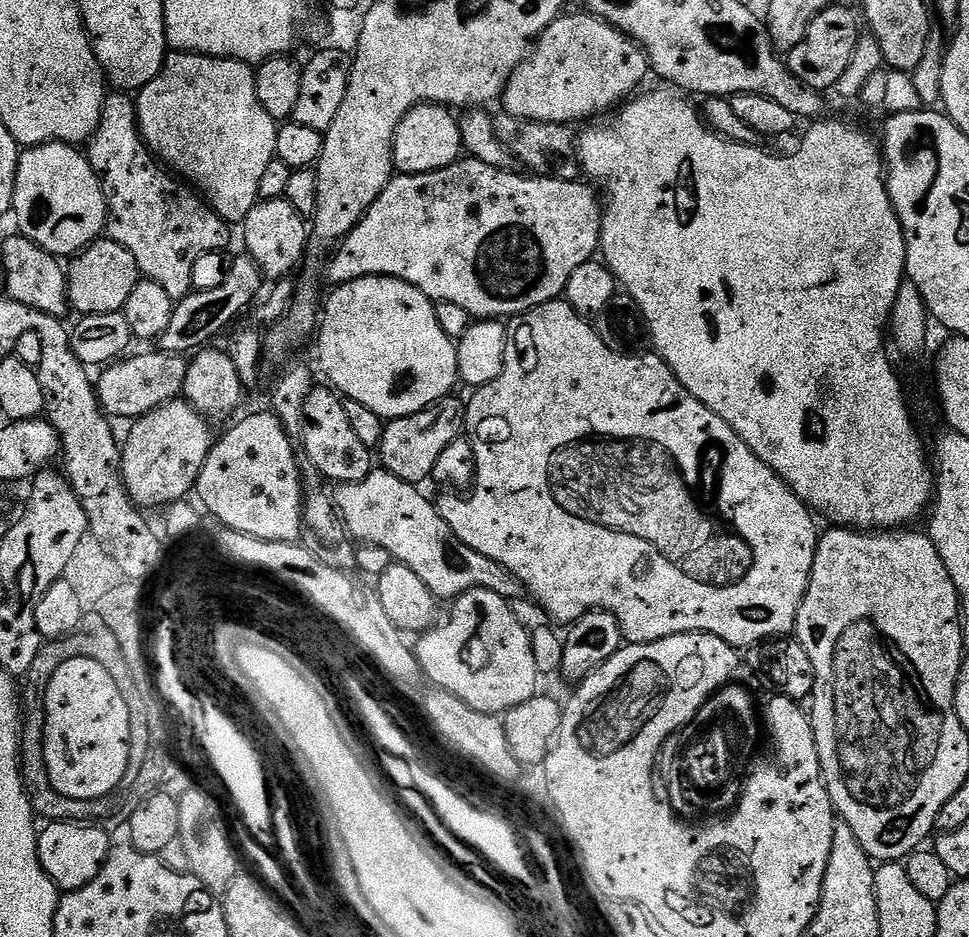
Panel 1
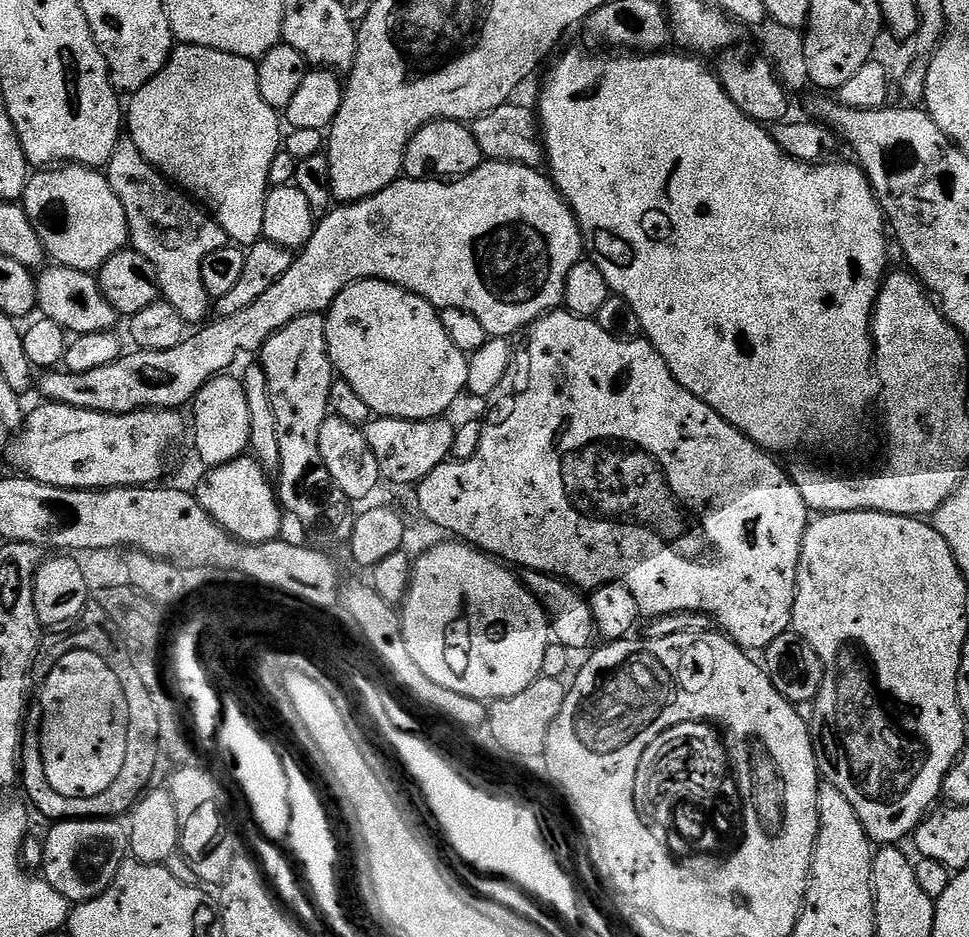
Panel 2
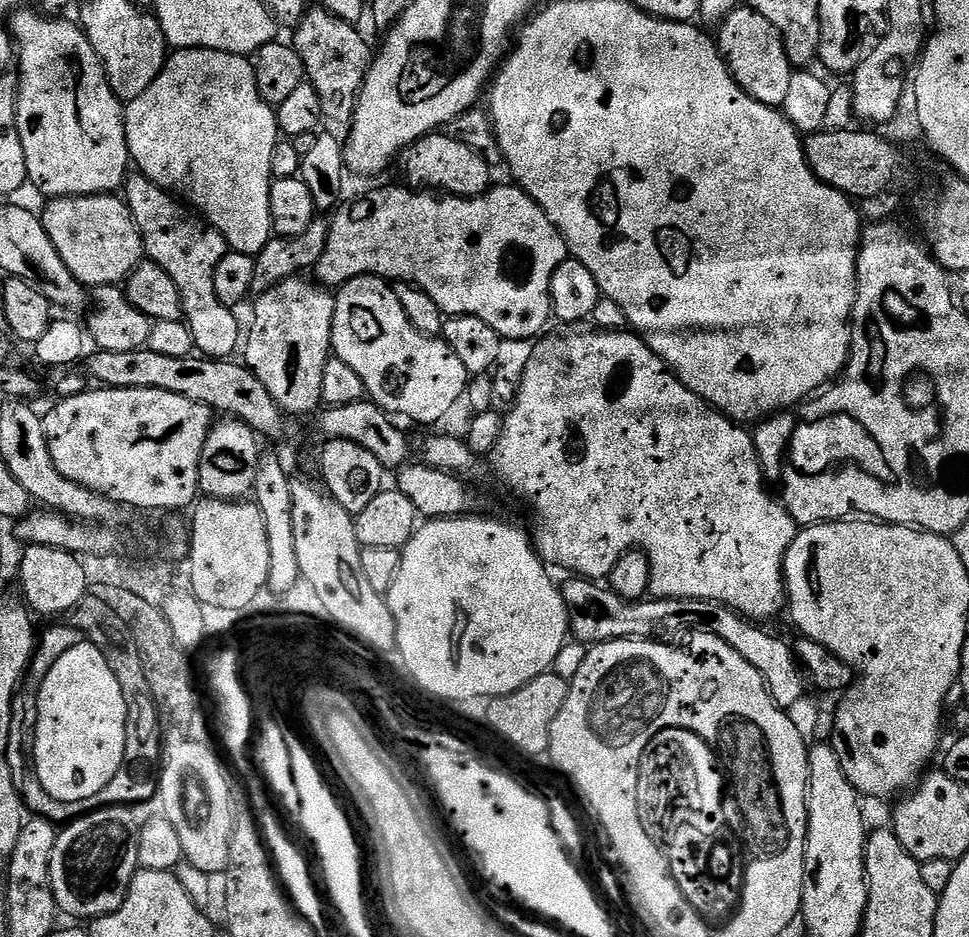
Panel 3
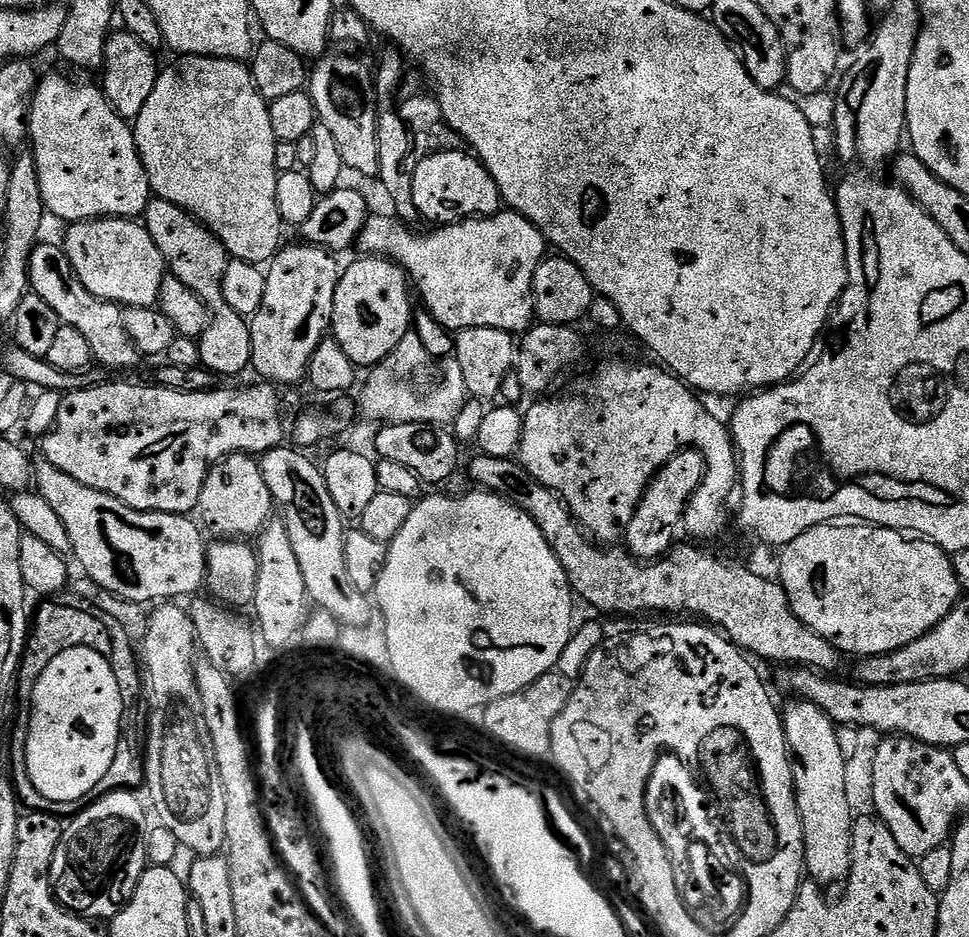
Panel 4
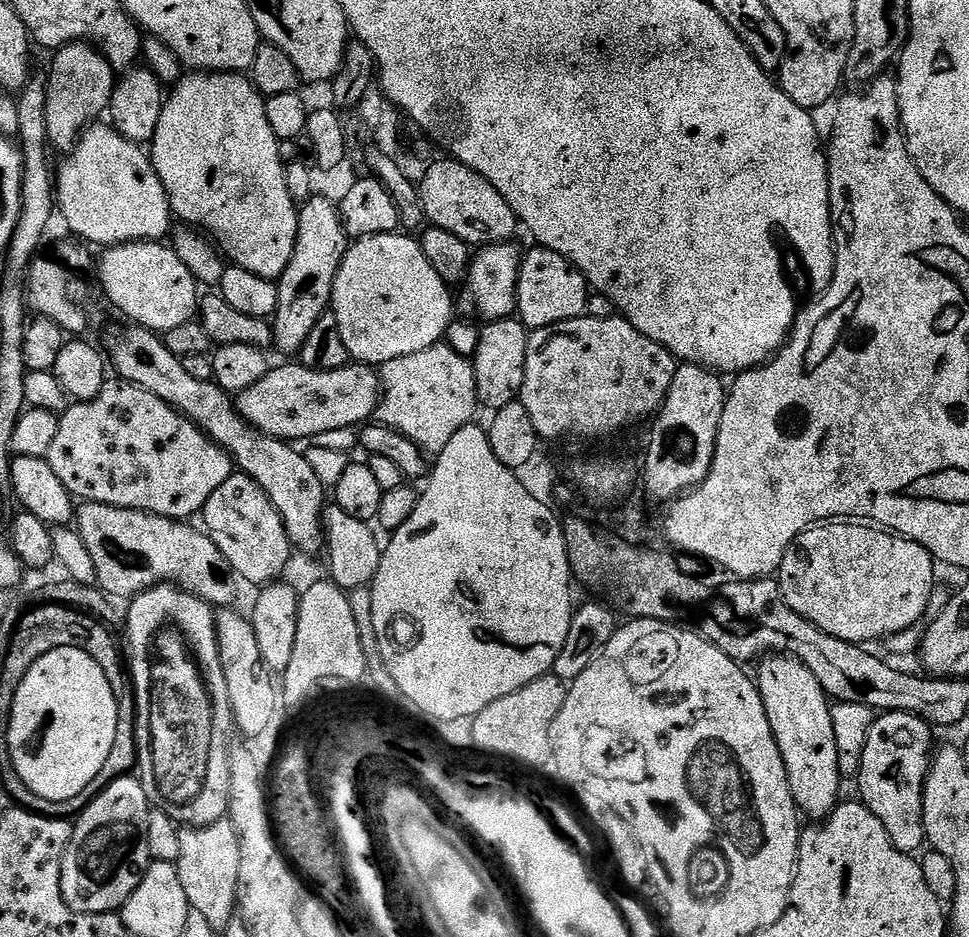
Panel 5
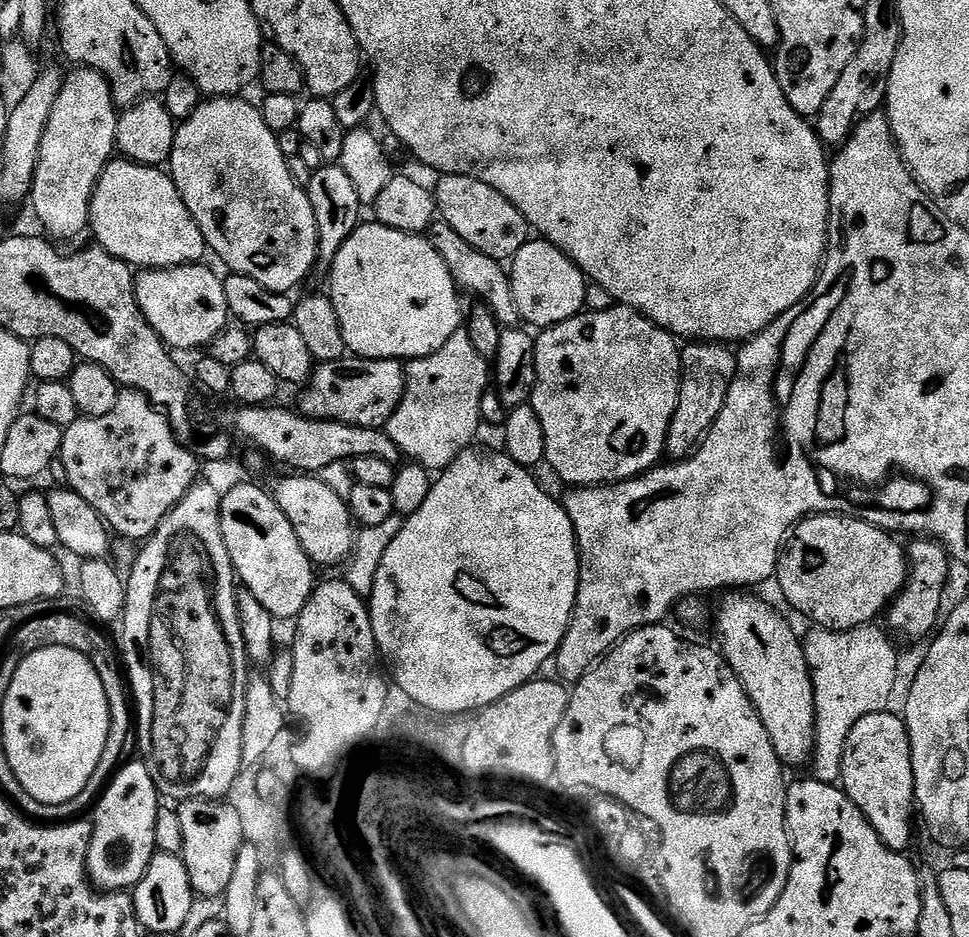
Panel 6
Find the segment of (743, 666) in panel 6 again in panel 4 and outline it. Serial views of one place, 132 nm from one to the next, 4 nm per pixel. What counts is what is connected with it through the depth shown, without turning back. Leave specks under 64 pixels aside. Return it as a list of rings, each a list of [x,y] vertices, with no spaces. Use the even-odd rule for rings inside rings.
[[[797,699],[782,712],[788,751],[794,761],[792,782],[796,785],[796,805],[804,827],[804,867],[821,886],[847,881],[852,871],[852,826],[854,811],[848,801],[848,764],[838,746],[837,725],[809,700]]]

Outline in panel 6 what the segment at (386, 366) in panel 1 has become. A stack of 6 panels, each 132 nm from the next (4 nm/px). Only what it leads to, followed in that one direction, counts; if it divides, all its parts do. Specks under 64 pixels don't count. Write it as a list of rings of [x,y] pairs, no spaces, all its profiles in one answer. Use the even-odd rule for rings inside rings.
[[[379,222],[371,223],[361,223],[359,228],[354,229],[348,235],[346,242],[342,246],[342,250],[338,250],[338,254],[330,266],[330,272],[332,272],[332,289],[330,289],[330,295],[334,302],[334,310],[338,310],[338,322],[342,326],[344,347],[353,357],[363,358],[365,360],[398,360],[409,362],[432,355],[436,351],[440,351],[442,346],[445,346],[446,342],[450,340],[451,335],[462,328],[462,316],[460,320],[460,299],[462,299],[462,296],[457,289],[456,280],[450,274],[446,262],[442,262],[442,254],[438,254],[438,250],[434,250],[432,243],[423,235],[394,230],[390,226]]]

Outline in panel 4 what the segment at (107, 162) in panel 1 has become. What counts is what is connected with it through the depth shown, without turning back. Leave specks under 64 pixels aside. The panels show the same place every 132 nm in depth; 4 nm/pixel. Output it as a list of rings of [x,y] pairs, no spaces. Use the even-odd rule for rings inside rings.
[[[153,198],[146,206],[142,223],[150,238],[154,238],[154,246],[162,250],[167,271],[186,282],[186,286],[190,286],[190,290],[194,290],[194,294],[198,294],[198,298],[202,298],[208,307],[210,319],[206,330],[198,338],[201,365],[213,377],[240,376],[244,371],[249,371],[252,363],[252,330],[249,321],[230,310],[230,306],[226,306],[226,298],[222,298],[222,274],[226,274],[230,257],[220,237],[204,227],[191,212],[159,198]]]

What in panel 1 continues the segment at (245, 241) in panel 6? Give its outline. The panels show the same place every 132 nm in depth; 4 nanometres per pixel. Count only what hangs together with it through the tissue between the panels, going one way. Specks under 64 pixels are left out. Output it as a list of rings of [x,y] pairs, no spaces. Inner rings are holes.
[[[173,51],[165,60],[160,73],[145,88],[140,89],[135,97],[135,102],[136,120],[140,123],[140,137],[144,139],[149,152],[163,161],[177,177],[183,178],[189,185],[194,186],[195,191],[225,222],[232,226],[235,226],[235,224],[236,226],[243,225],[246,214],[250,214],[250,210],[254,210],[254,206],[260,200],[258,186],[262,182],[262,173],[266,170],[266,166],[270,166],[270,162],[276,159],[276,129],[278,124],[277,121],[270,118],[270,114],[266,114],[266,110],[262,110],[262,102],[258,102],[256,73],[253,65],[244,64],[241,60],[227,60],[217,56],[200,56],[197,52]]]

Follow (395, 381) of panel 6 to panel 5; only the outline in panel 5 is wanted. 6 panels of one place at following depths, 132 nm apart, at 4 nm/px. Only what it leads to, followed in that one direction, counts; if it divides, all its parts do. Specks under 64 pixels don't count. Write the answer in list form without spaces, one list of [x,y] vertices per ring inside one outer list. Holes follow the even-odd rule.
[[[299,362],[273,367],[262,382],[254,382],[234,400],[243,420],[267,436],[289,442],[308,442],[330,430],[355,429],[375,417],[380,402],[381,373],[359,362],[338,370],[310,370]]]

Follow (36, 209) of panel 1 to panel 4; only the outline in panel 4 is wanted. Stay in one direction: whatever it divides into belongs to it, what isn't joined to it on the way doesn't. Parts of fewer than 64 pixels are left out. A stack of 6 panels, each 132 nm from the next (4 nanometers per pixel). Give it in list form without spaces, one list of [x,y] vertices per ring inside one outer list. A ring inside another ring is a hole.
[[[105,218],[102,220],[82,220],[71,225],[72,228],[62,239],[64,253],[70,258],[82,286],[90,290],[98,298],[108,300],[124,308],[156,308],[160,302],[162,282],[166,275],[166,265],[162,258],[162,250],[154,246],[154,238],[150,238],[147,228],[135,219],[121,220]]]

